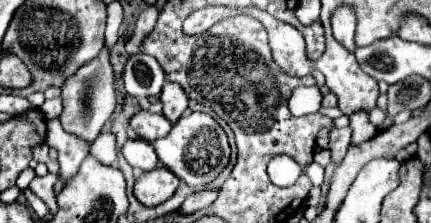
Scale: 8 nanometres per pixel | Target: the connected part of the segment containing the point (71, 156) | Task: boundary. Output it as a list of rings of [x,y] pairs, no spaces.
[[[59,120],[49,122],[45,142],[49,146],[57,148],[57,152],[59,152],[59,158],[57,158],[59,160],[59,178],[63,180],[63,184],[69,182],[77,174],[77,170],[79,170],[81,162],[85,160],[85,156],[89,154],[89,146],[83,140],[77,140],[71,134],[67,134],[61,128]]]

